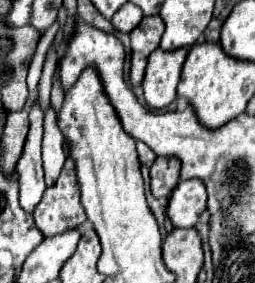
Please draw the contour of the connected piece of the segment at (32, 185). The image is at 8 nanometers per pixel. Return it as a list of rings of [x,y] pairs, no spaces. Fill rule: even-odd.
[[[38,98],[30,104],[28,118],[30,118],[30,130],[28,130],[28,138],[24,144],[24,152],[16,166],[16,174],[18,174],[18,186],[20,186],[20,206],[26,212],[32,212],[36,204],[40,202],[44,188],[46,188],[42,156],[40,156],[44,112],[38,104]]]

